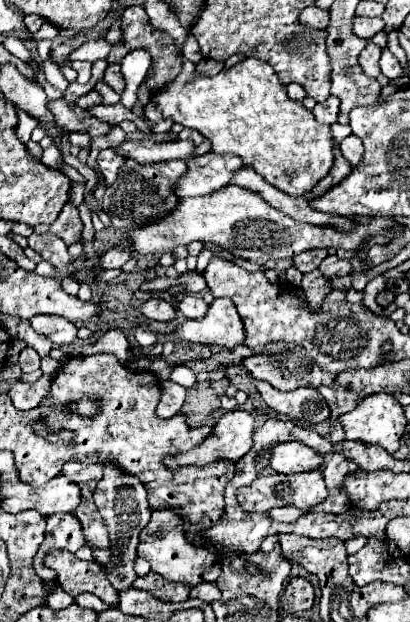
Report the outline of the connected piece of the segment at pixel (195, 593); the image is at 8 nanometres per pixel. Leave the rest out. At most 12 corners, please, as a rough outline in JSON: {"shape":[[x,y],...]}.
{"shape":[[201,583],[191,589],[189,597],[211,603],[221,599],[215,583]]}

